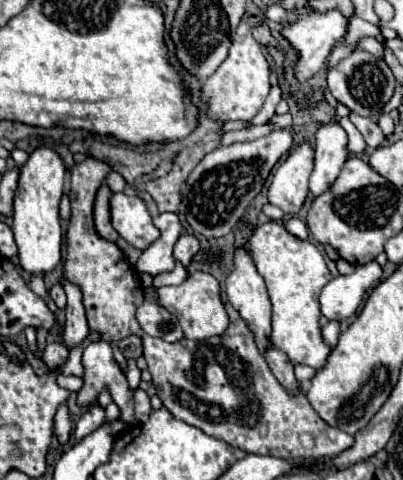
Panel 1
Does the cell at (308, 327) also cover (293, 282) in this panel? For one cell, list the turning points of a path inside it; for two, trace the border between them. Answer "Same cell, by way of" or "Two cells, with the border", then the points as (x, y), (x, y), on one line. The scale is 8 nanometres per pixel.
Same cell, by way of (306, 313), (297, 290)

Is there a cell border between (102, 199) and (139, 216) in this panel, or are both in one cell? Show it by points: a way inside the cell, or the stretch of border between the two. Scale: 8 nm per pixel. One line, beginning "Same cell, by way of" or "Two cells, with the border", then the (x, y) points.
Two cells, with the border (112, 193), (111, 198), (109, 199), (110, 220), (113, 229), (115, 229), (115, 231), (117, 231), (118, 233), (118, 238)

